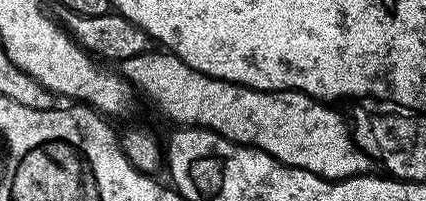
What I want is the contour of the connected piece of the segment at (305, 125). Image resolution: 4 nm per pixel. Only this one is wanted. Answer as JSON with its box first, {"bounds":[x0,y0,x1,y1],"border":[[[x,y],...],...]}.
{"bounds":[119,49,370,181],"border":[[[150,49],[139,57],[127,57],[127,61],[120,63],[119,71],[130,87],[140,94],[142,91],[167,118],[174,119],[182,128],[204,127],[207,131],[222,135],[224,139],[230,139],[232,143],[257,147],[283,165],[307,169],[324,179],[336,181],[370,174],[369,155],[360,151],[356,141],[349,136],[349,127],[345,124],[344,117],[339,112],[332,111],[329,108],[332,106],[326,105],[320,99],[313,99],[302,91],[256,91],[250,87],[241,87],[238,83],[228,83],[199,73],[179,57],[161,49]]]}

